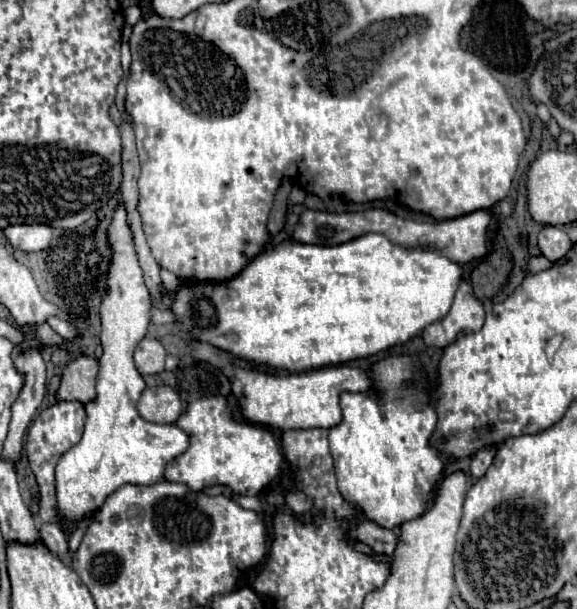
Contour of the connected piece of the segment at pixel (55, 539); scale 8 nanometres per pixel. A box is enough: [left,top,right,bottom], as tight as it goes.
[39,523,71,565]

